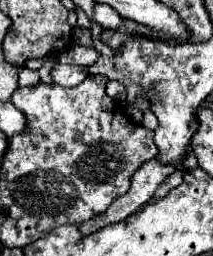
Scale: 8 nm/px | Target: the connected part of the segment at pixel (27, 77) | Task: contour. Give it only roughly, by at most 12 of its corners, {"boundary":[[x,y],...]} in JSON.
{"boundary":[[19,70],[19,86],[37,86],[39,72]]}

